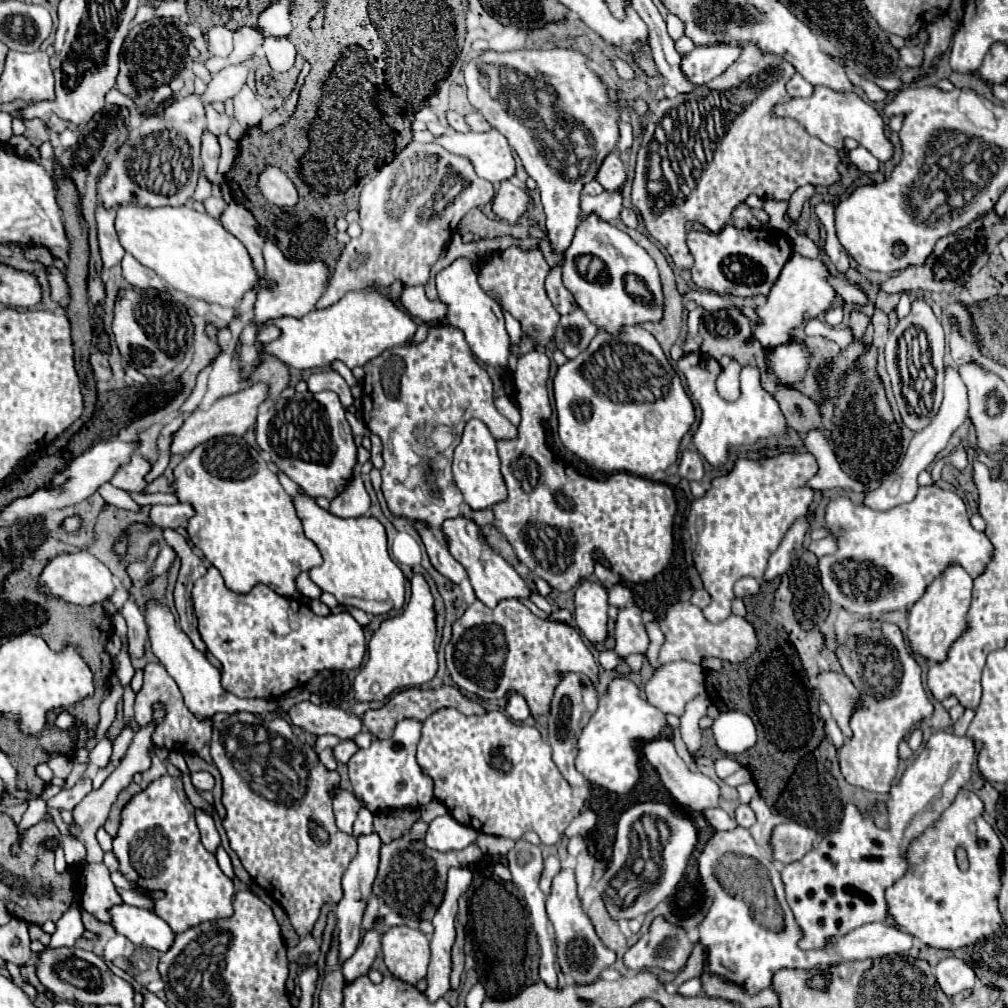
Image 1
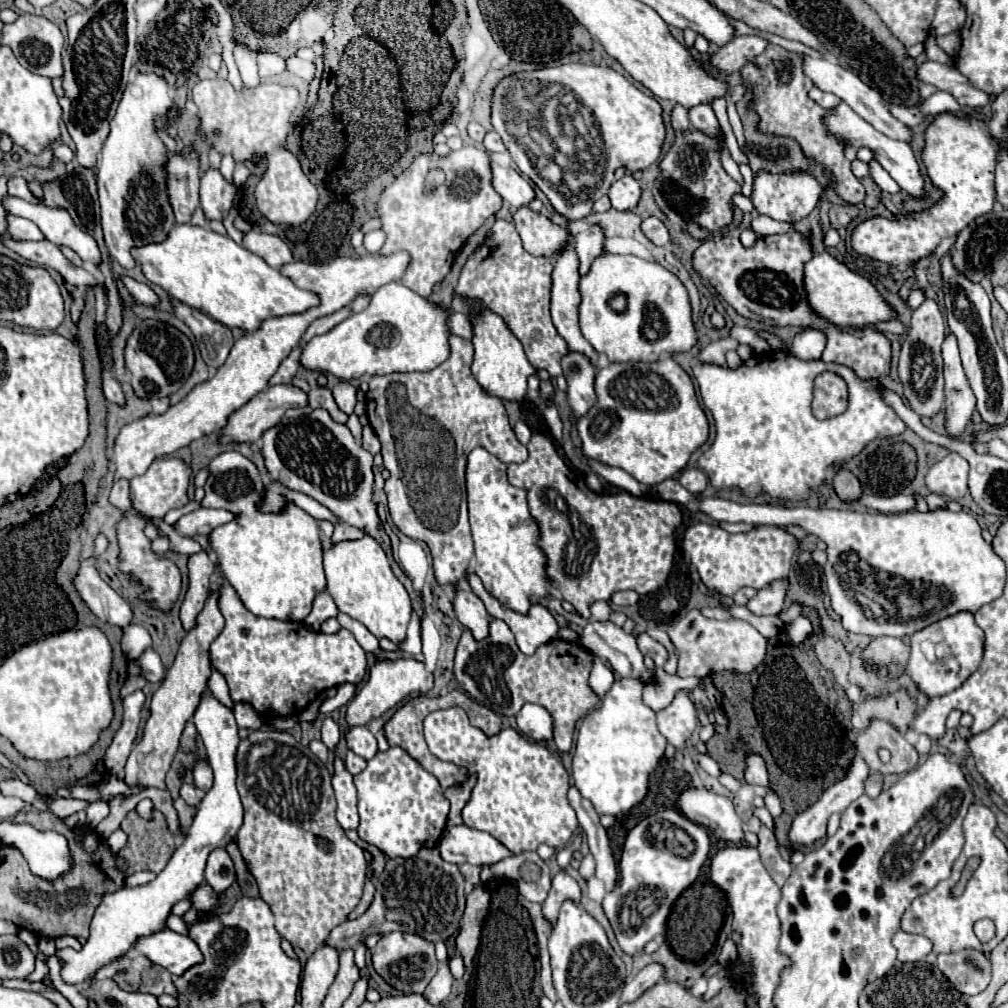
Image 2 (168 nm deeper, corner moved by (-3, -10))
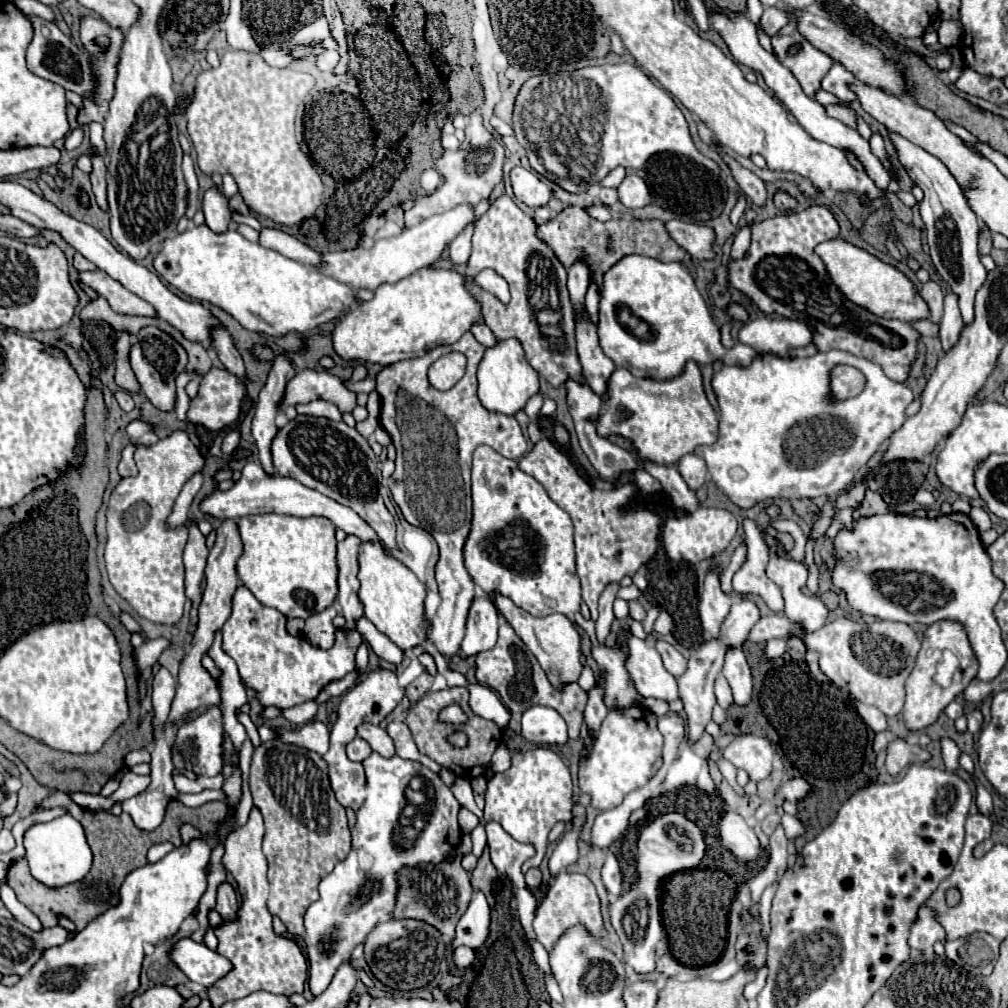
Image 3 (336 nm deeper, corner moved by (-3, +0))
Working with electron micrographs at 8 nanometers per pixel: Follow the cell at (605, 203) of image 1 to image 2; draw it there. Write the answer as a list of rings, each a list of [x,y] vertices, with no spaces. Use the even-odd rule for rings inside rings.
[[[593,225],[575,237],[575,253],[579,257],[579,275],[581,277],[587,275],[593,259],[601,255],[603,245],[605,245],[605,235],[599,225]]]

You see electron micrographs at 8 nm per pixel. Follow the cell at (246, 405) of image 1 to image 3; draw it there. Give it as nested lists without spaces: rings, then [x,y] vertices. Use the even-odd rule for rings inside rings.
[[[305,369],[297,373],[285,387],[283,399],[279,403],[279,409],[285,409],[289,405],[301,405],[301,403],[311,403],[315,399],[327,399],[335,405],[339,405],[341,411],[353,411],[355,403],[355,393],[347,391],[343,381],[329,371],[313,371]]]

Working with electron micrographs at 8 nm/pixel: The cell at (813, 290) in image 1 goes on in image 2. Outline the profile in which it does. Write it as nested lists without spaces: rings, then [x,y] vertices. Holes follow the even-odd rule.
[[[827,251],[817,253],[809,263],[805,263],[805,291],[813,311],[841,327],[843,325],[865,327],[897,319],[897,311],[881,297],[881,293],[869,279],[851,271],[845,263],[837,261]]]

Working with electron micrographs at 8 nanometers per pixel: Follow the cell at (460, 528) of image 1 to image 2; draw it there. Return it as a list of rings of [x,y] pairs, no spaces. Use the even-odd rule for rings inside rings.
[[[471,573],[467,581],[469,581],[473,593],[483,601],[487,613],[509,625],[519,649],[525,655],[533,655],[543,643],[559,639],[559,625],[557,625],[555,617],[547,611],[547,607],[533,605],[529,615],[519,615],[519,613],[511,611],[509,607],[505,607],[503,603],[499,603],[497,599],[493,599],[475,573]]]

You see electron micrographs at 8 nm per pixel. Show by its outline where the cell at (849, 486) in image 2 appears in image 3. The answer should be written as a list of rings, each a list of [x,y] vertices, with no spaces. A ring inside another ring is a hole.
[[[865,489],[865,497],[863,497],[861,505],[855,509],[853,517],[865,517],[865,515],[875,515],[875,513],[885,513],[885,511],[891,511],[891,509],[885,505],[885,501],[879,497],[879,493]]]

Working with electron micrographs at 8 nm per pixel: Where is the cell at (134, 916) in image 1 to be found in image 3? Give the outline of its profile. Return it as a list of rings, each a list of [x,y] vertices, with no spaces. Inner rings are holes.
[[[189,937],[175,941],[169,957],[191,981],[203,987],[213,985],[219,977],[223,977],[223,973],[229,973],[231,969],[231,963],[225,957],[211,951],[203,943],[195,943]]]

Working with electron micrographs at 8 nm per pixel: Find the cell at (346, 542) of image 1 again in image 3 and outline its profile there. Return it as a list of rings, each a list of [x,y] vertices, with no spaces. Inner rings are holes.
[[[379,541],[361,543],[357,579],[361,581],[359,601],[363,605],[365,617],[399,649],[413,649],[415,645],[421,645],[427,639],[429,625],[423,609],[425,585],[413,575],[413,571],[409,571],[401,561],[389,555]]]

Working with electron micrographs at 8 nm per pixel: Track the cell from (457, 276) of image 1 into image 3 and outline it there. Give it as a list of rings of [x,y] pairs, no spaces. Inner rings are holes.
[[[499,339],[493,347],[485,349],[485,355],[477,369],[479,399],[489,411],[515,415],[525,407],[527,399],[539,391],[537,371],[527,363],[525,351],[517,339]]]

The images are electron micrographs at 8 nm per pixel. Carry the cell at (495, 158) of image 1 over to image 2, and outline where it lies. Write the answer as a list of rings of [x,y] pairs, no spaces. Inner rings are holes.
[[[491,161],[491,169],[493,169],[493,187],[507,205],[519,209],[519,207],[527,207],[535,199],[533,187],[519,171],[511,167],[501,167],[493,161]]]

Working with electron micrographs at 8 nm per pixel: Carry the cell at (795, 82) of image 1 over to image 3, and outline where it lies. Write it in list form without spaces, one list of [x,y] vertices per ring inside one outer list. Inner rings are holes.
[[[835,63],[835,65],[829,69],[829,73],[823,77],[821,89],[833,93],[833,95],[835,95],[837,99],[841,99],[841,101],[851,103],[851,101],[855,101],[855,97],[857,97],[857,95],[847,87],[851,81],[855,81],[855,77],[853,77],[851,73],[847,73],[847,69],[843,69],[843,65]]]

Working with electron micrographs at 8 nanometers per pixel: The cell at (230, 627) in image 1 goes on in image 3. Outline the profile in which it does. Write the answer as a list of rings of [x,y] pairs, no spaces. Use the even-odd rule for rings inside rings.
[[[243,585],[237,587],[237,591],[233,595],[233,611],[231,611],[231,617],[227,619],[227,623],[223,625],[221,635],[223,635],[221,647],[237,663],[239,675],[241,675],[245,687],[249,687],[255,693],[257,701],[263,707],[273,705],[277,709],[287,709],[287,707],[311,701],[311,699],[317,697],[317,693],[329,681],[343,679],[347,673],[355,671],[355,653],[357,653],[359,645],[363,643],[363,637],[355,629],[345,629],[345,627],[335,631],[335,643],[333,643],[331,649],[321,649],[321,647],[313,645],[313,643],[309,643],[303,635],[291,635],[285,629],[285,615],[279,613],[277,609],[261,605],[253,597],[253,593]]]

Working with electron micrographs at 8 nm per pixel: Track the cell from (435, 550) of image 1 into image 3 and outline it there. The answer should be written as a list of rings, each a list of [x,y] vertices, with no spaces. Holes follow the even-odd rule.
[[[485,595],[475,597],[467,615],[467,631],[461,643],[463,657],[475,655],[479,651],[491,649],[497,641],[497,627],[499,627],[499,613]]]

